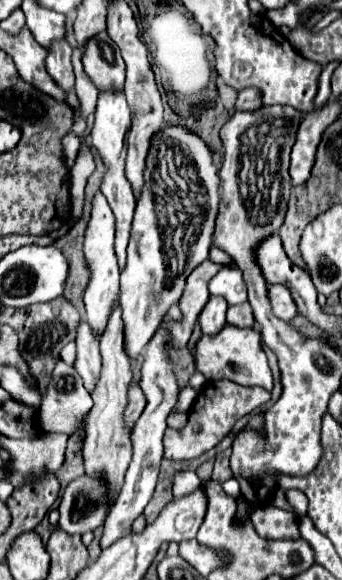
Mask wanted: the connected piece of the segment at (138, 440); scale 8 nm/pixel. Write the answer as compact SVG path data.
M163 326L159 328L159 332L155 332L155 336L149 340L147 348L145 348L145 360L143 360L143 368L141 368L141 388L147 396L147 406L141 414L141 418L137 420L133 434L131 434L131 442L133 442L133 460L129 464L129 470L125 474L125 484L119 492L119 498L115 502L115 506L111 508L107 520L105 520L105 530L103 536L99 540L101 548L109 548L113 542L117 542L119 538L127 536L131 532L131 524L133 520L143 514L143 508L149 504L155 484L157 484L157 474L159 474L159 462L163 458L163 432L167 428L165 418L167 414L173 410L173 406L177 404L179 398L179 384L173 372L173 360L171 360L171 334L169 330L165 330Z

